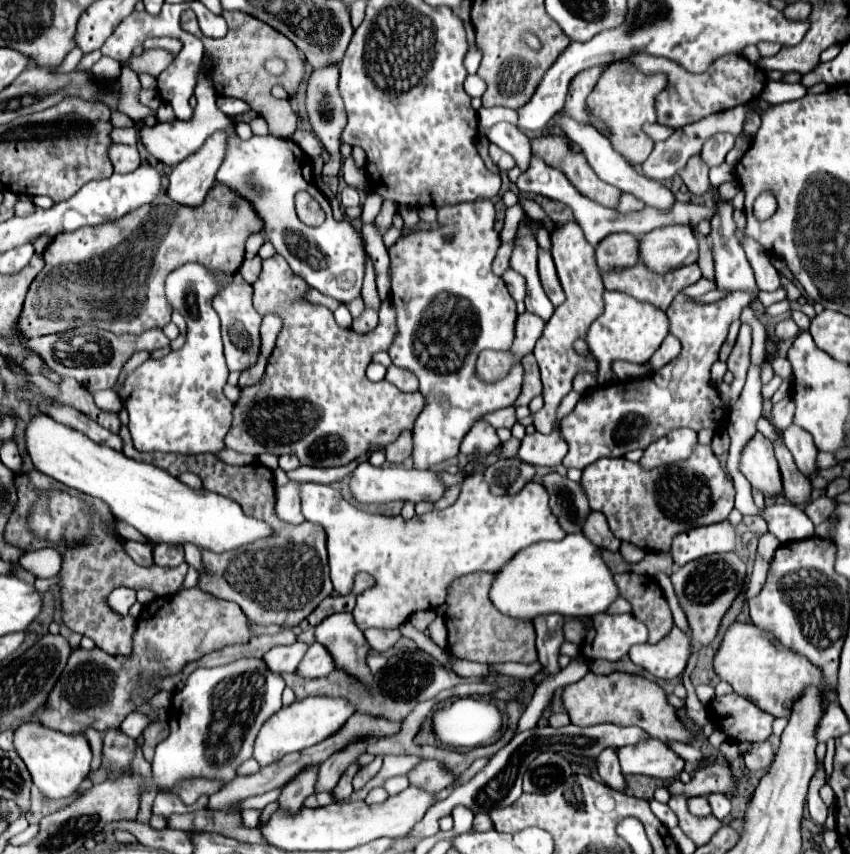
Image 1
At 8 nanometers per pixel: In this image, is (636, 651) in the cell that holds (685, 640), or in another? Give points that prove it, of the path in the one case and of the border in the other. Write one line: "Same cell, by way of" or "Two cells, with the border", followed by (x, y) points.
Same cell, by way of (636, 652)

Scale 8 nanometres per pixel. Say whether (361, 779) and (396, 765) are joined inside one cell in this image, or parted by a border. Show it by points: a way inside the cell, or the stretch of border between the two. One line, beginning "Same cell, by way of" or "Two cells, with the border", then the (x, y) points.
Two cells, with the border (364, 788), (378, 774), (378, 771), (380, 771), (380, 769), (382, 768), (383, 756)

